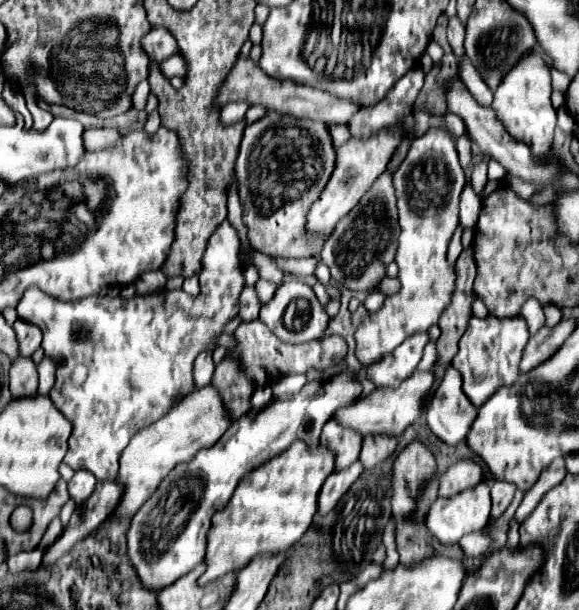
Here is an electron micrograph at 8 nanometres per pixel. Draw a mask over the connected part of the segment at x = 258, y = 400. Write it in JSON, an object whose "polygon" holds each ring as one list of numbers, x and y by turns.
{"polygon":[[265,386,265,390,255,390,251,396,251,408,261,408,271,400,271,388]]}

